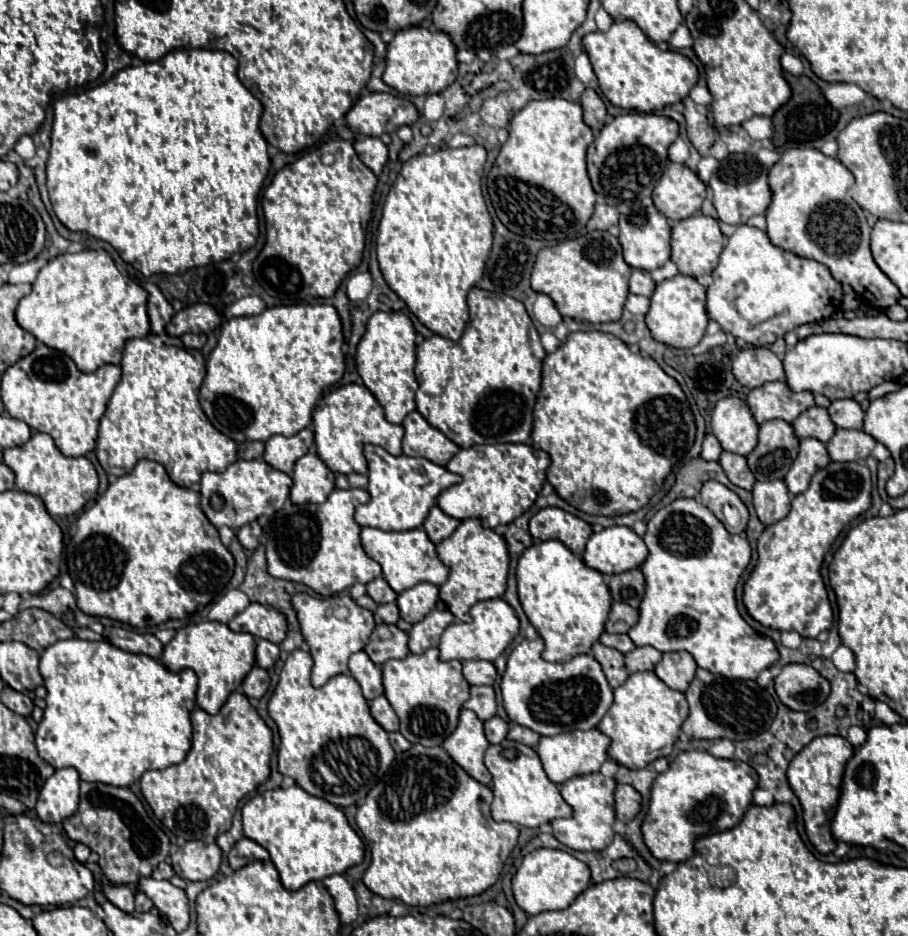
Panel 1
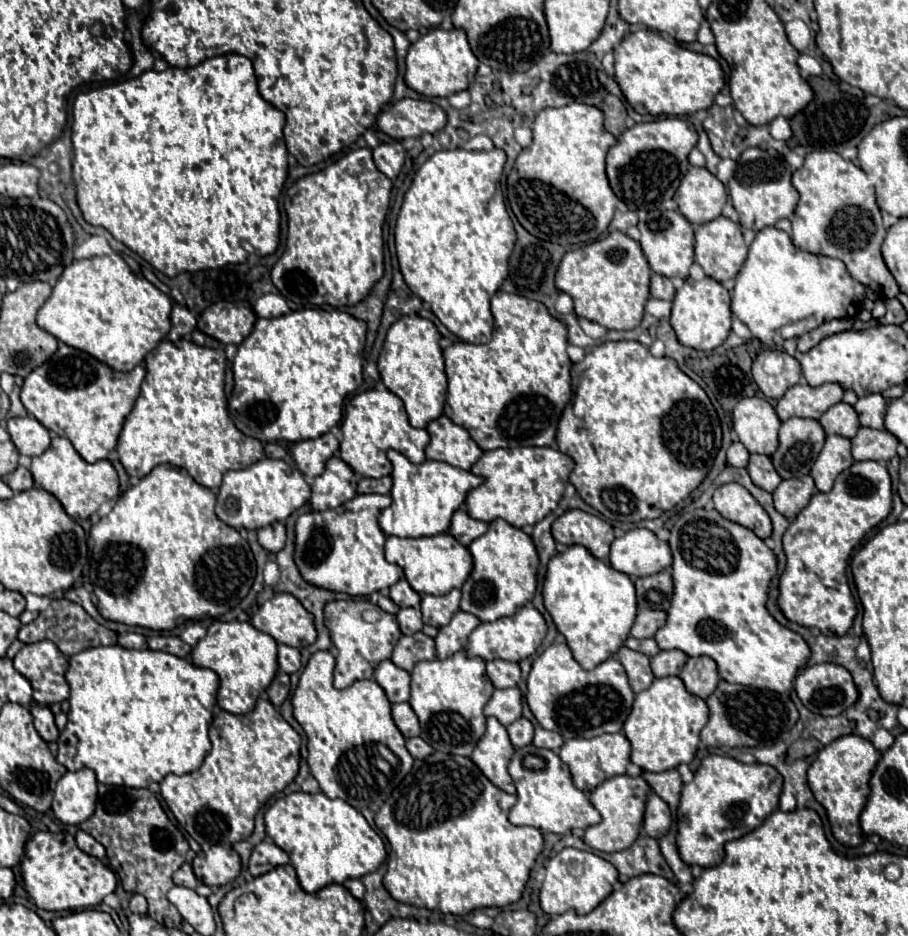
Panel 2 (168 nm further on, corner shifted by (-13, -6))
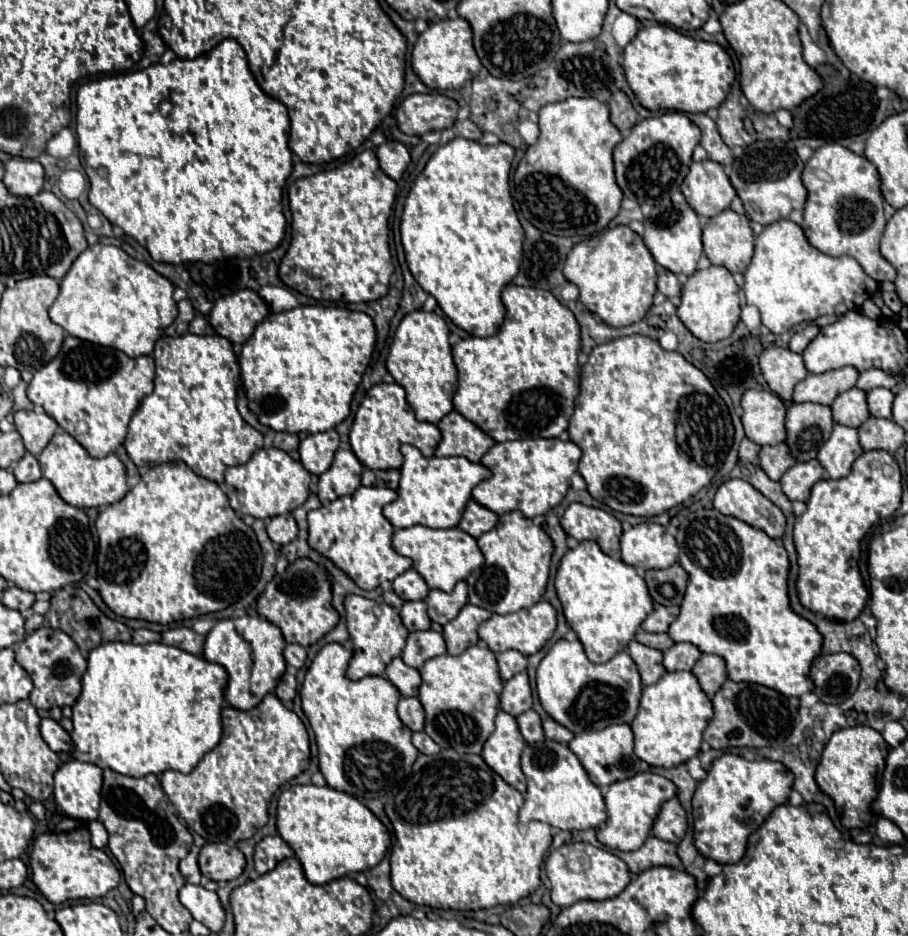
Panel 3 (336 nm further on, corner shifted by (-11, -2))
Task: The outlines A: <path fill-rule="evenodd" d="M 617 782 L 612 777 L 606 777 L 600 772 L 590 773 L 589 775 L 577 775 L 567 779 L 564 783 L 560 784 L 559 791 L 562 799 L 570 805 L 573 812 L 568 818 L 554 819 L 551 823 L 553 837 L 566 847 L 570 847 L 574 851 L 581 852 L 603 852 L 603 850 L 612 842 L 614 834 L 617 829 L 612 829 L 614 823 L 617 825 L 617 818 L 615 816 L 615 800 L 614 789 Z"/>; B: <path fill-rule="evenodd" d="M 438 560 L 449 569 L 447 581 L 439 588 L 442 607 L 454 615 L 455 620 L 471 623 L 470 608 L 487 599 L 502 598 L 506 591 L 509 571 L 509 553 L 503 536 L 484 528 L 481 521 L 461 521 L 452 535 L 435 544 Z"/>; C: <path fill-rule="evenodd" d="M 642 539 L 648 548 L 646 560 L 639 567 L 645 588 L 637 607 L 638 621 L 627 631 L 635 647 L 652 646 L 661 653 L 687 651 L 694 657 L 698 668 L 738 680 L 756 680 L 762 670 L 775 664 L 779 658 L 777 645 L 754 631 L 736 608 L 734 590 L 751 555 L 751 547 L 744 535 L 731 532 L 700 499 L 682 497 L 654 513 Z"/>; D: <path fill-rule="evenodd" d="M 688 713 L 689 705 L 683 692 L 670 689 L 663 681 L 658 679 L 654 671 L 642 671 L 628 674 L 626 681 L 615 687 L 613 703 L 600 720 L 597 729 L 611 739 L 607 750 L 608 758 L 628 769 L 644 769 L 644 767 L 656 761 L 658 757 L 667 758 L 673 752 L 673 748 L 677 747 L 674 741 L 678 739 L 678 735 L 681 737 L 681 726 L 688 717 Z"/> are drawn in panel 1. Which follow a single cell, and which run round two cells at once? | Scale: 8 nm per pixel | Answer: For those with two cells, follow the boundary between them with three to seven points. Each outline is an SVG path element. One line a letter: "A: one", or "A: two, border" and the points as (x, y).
A: one
B: one
C: one
D: one

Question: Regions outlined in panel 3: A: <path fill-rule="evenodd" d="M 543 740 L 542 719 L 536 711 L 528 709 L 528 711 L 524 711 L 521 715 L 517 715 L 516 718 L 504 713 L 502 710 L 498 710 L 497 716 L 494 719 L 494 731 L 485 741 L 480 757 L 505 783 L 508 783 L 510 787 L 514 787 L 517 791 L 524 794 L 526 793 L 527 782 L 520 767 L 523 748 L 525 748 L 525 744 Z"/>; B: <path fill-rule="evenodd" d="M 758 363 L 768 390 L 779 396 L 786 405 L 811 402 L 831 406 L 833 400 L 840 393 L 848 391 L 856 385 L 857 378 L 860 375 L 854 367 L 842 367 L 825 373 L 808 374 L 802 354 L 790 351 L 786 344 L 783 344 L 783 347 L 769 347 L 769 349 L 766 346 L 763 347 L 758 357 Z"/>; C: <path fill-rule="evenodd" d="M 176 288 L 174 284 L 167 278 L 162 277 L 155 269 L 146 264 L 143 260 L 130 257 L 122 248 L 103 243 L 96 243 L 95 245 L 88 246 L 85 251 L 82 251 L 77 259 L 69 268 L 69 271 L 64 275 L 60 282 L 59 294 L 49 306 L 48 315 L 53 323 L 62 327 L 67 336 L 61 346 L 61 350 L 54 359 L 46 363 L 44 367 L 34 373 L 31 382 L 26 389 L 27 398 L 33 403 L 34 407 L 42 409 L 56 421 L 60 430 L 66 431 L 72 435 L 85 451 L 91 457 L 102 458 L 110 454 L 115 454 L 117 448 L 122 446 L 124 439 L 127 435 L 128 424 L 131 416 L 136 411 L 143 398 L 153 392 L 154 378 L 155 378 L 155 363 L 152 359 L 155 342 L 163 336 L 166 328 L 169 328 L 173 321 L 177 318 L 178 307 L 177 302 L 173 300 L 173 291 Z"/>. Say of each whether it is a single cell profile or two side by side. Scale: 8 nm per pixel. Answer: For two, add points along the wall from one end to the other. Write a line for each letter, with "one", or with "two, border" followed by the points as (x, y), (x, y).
A: two, border (516, 718), (518, 730), (526, 743)
B: two, border (808, 374), (793, 388), (791, 402)
C: two, border (67, 335), (70, 334), (89, 342), (115, 348), (131, 357), (143, 354), (151, 356)

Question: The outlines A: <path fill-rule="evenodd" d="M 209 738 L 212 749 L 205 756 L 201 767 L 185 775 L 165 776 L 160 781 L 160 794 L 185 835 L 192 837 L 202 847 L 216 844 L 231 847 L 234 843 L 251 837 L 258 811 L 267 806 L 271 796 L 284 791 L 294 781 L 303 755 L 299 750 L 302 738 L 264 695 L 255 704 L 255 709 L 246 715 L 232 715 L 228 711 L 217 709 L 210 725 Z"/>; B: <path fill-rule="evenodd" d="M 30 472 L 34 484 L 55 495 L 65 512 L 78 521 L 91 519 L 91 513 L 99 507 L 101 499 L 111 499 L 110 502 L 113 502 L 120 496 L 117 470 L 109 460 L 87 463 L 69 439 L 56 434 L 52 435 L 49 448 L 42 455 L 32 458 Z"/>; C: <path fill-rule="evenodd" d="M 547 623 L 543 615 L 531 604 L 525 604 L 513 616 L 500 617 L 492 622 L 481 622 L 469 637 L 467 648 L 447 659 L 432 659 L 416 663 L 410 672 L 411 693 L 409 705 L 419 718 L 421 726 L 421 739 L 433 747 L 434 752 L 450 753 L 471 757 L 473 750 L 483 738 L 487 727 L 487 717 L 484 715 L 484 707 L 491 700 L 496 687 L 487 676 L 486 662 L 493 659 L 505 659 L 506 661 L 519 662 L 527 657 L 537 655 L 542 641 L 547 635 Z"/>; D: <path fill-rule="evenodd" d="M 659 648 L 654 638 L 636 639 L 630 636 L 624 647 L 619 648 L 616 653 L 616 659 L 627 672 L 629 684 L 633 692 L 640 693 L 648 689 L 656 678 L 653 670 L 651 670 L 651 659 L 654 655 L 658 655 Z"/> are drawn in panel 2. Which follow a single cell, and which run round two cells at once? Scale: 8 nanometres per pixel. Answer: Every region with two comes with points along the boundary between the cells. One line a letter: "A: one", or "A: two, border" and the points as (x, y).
A: one
B: one
C: two, border (464, 649), (469, 656), (479, 656), (485, 662)
D: two, border (625, 646), (638, 650), (649, 658)

